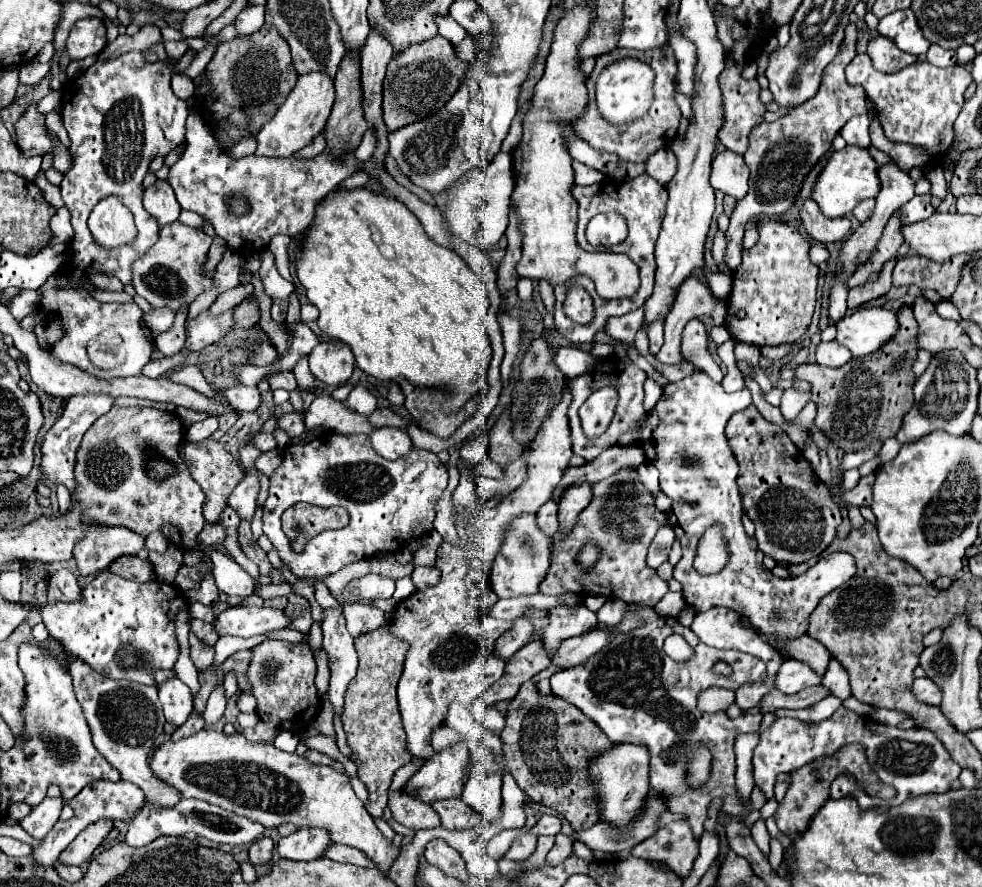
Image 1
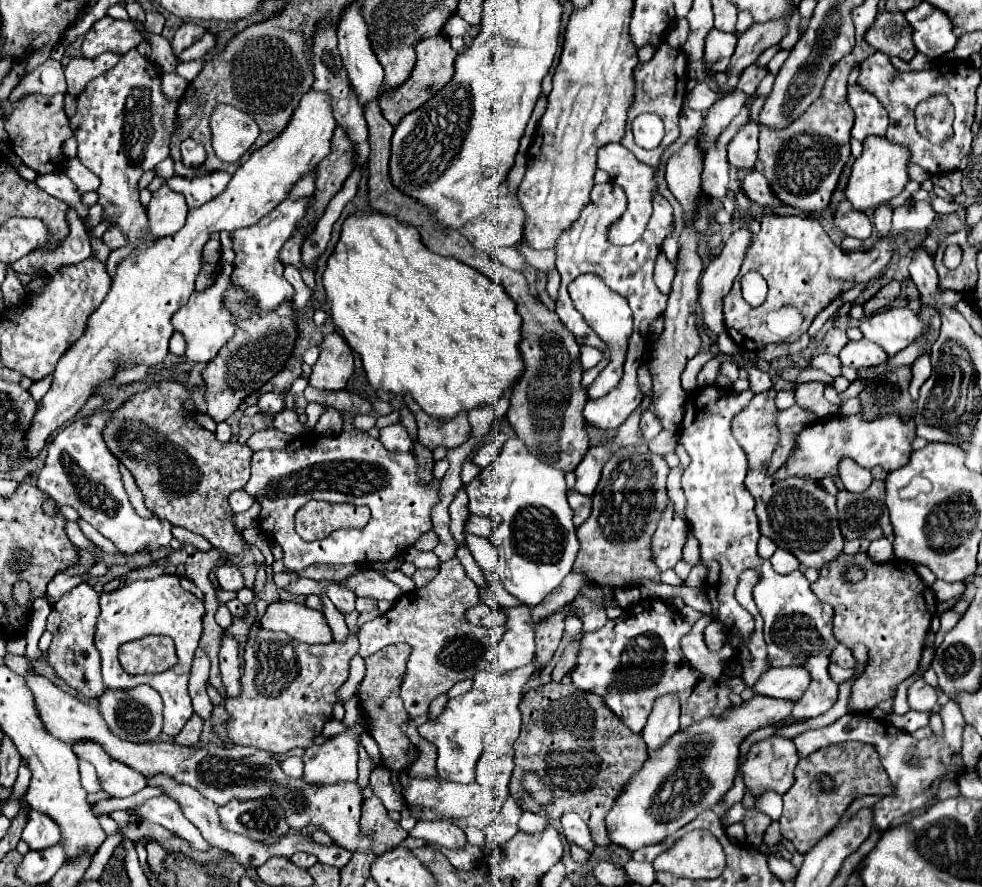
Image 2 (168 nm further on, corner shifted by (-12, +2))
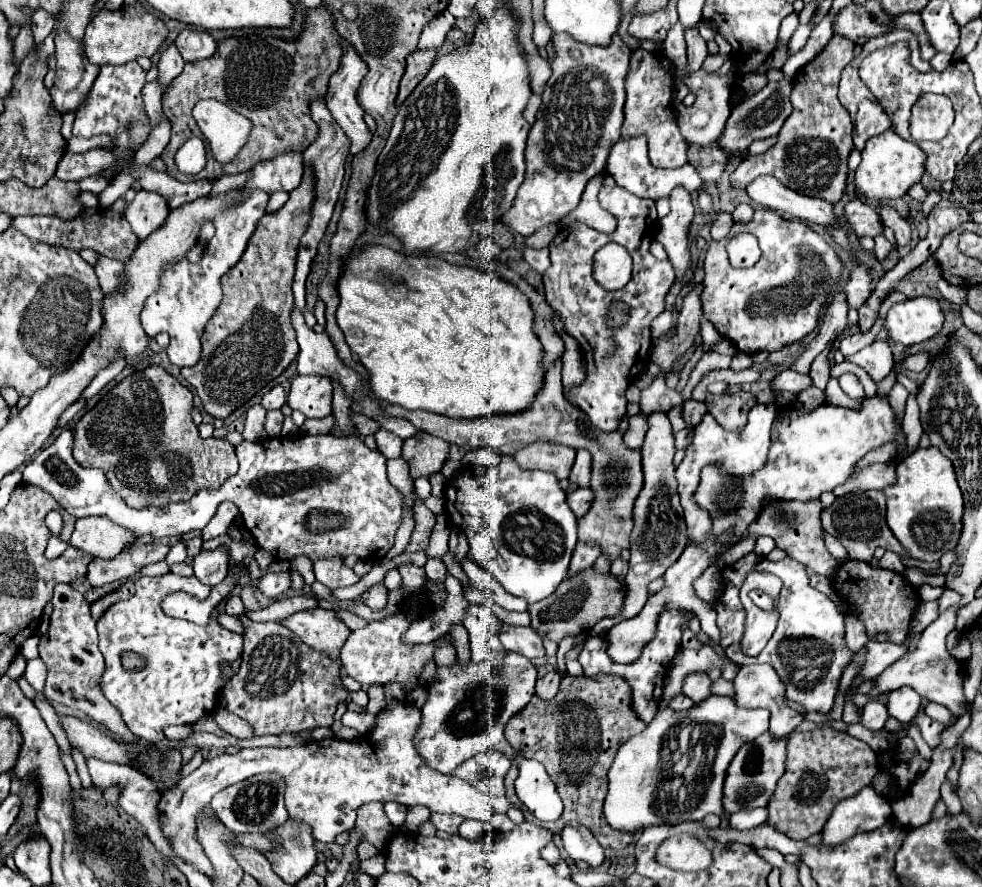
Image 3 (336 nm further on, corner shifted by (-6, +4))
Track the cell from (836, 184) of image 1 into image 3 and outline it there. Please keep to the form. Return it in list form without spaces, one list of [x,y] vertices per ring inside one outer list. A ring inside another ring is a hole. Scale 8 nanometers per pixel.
[[[888,129],[882,135],[876,135],[874,139],[866,141],[866,147],[862,149],[862,163],[854,171],[856,193],[866,201],[888,201],[904,197],[910,185],[922,179],[924,159],[926,153],[916,143],[906,141]]]

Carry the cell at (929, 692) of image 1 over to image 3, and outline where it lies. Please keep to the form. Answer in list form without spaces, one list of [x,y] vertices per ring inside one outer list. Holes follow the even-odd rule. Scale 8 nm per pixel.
[[[900,687],[898,691],[890,693],[888,713],[902,723],[910,723],[910,719],[920,709],[920,701],[922,701],[922,697],[912,687]]]

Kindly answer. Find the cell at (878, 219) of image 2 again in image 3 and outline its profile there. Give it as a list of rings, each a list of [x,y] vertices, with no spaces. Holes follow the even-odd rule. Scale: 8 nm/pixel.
[[[880,233],[880,235],[876,235],[874,237],[874,241],[876,241],[876,247],[874,247],[874,253],[876,253],[876,257],[878,259],[884,259],[888,253],[890,253],[890,249],[892,249],[892,243],[884,237],[884,233]]]

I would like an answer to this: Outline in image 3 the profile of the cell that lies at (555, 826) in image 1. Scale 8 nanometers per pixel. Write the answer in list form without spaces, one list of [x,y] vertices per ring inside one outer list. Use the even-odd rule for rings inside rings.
[[[566,823],[566,827],[562,829],[562,841],[570,859],[582,859],[590,863],[590,867],[598,867],[604,861],[604,849],[580,823]]]

